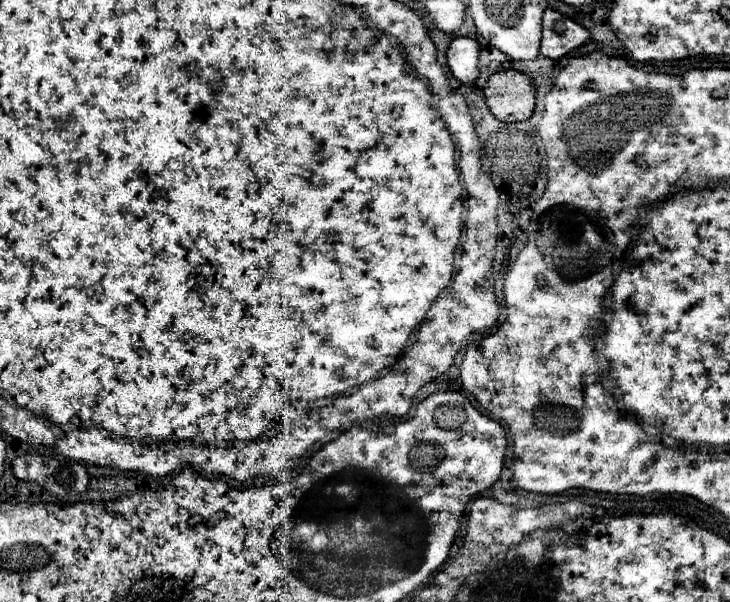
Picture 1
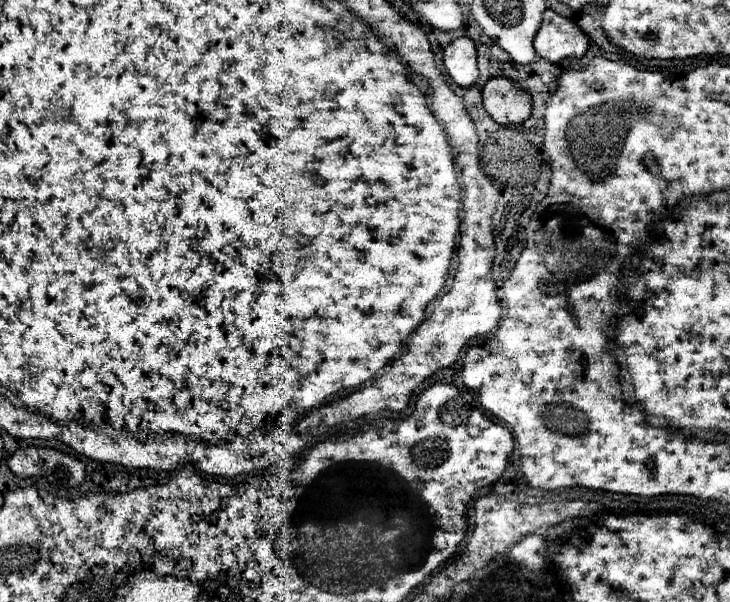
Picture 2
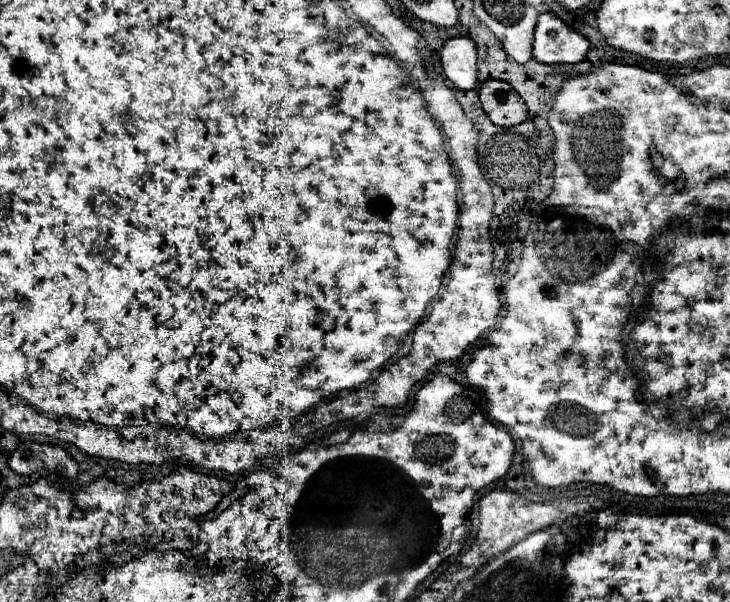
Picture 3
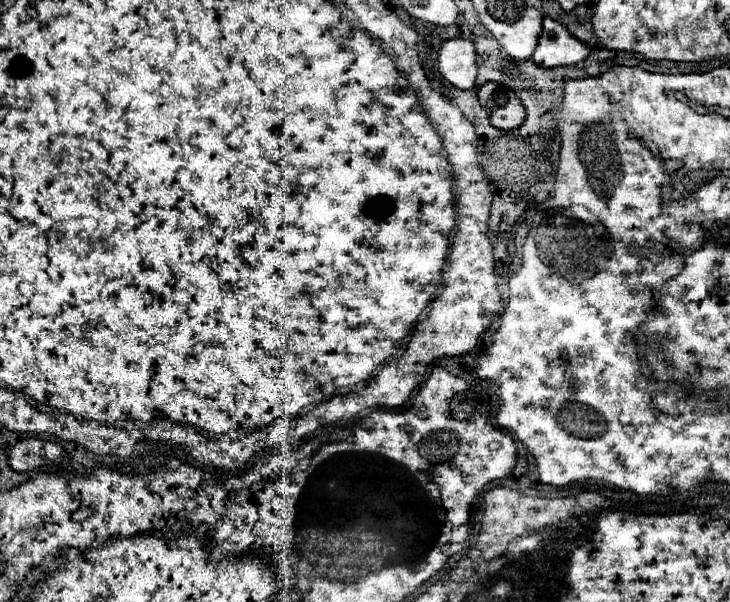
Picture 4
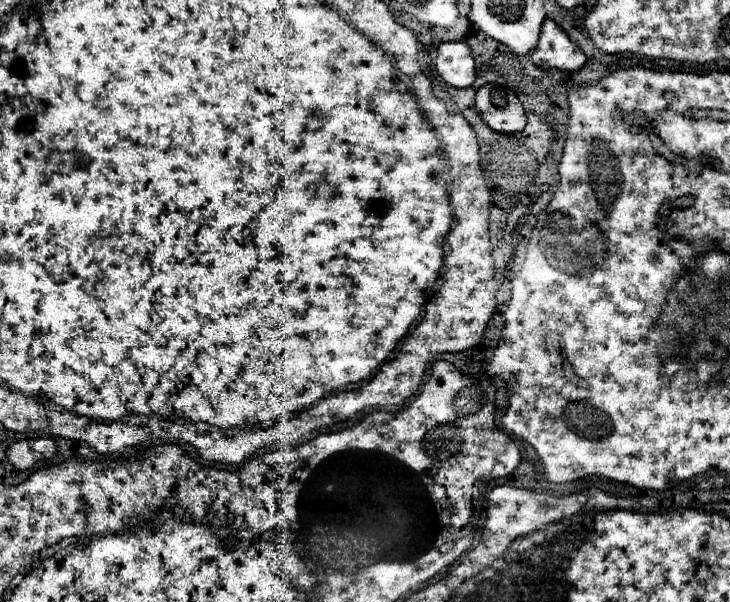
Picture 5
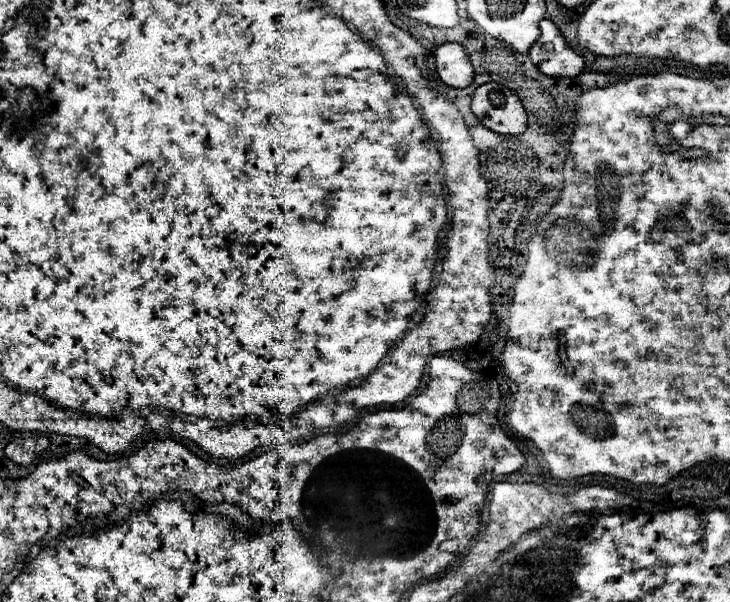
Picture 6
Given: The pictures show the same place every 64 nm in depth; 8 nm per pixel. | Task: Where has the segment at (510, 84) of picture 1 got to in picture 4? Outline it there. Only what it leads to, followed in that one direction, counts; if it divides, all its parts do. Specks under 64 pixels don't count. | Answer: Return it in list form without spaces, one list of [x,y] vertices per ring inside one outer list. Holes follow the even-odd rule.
[[[486,82],[478,88],[478,100],[490,110],[490,124],[498,130],[520,128],[526,120],[526,110],[510,88],[496,82]]]

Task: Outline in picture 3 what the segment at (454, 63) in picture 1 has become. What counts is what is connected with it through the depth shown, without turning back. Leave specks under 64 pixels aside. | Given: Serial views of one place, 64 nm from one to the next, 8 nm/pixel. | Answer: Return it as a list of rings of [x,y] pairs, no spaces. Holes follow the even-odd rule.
[[[450,38],[444,42],[440,62],[446,78],[460,90],[478,86],[476,44],[470,38]]]

